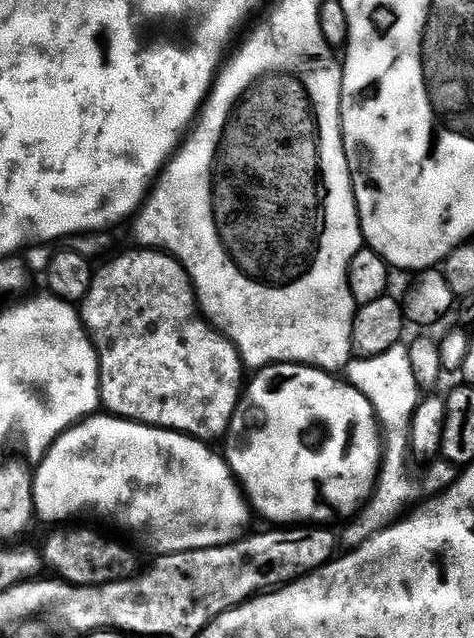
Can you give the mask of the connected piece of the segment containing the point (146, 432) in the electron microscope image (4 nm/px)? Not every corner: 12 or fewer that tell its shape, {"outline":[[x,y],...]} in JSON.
{"outline":[[114,416],[66,430],[34,513],[228,546],[253,511],[212,447]]}

